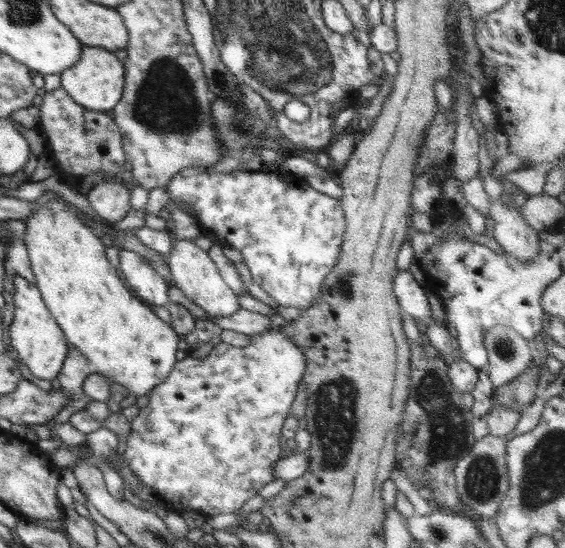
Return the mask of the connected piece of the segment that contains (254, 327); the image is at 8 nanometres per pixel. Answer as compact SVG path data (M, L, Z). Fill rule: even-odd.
M240 308L233 315L228 317L209 317L216 325L223 330L237 331L244 335L260 335L265 331L276 328L270 317Z

